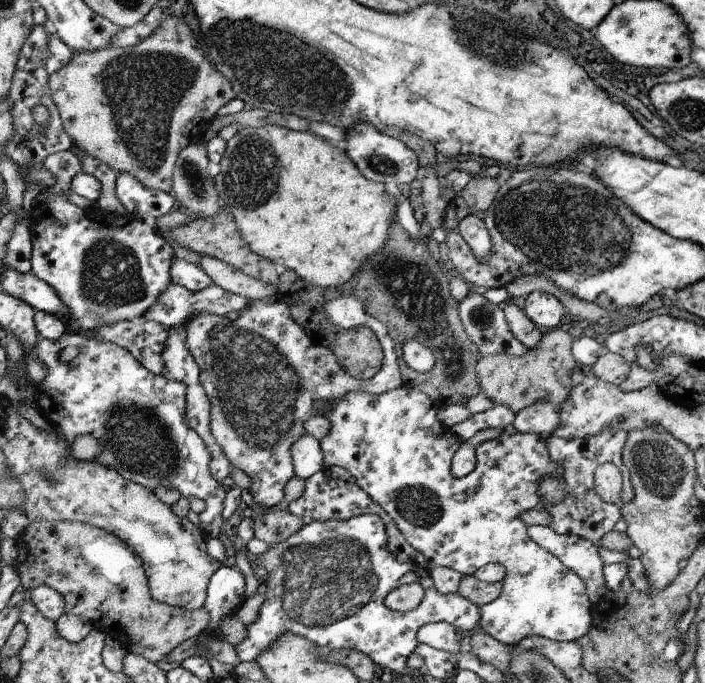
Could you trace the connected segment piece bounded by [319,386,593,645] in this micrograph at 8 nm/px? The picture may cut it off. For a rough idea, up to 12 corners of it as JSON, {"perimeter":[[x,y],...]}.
{"perimeter":[[403,386],[322,416],[339,466],[429,562],[504,564],[480,632],[576,641],[586,584],[528,536],[544,436],[460,439]]}

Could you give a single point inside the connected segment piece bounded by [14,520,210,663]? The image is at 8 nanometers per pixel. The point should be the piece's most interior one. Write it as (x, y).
(101, 579)

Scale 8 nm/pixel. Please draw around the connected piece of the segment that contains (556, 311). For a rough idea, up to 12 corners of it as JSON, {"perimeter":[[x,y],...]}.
{"perimeter":[[547,292],[525,298],[526,316],[552,331],[566,313]]}

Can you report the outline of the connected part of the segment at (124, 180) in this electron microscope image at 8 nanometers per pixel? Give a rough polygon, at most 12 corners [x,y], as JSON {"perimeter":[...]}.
{"perimeter":[[128,172],[117,175],[116,198],[127,214],[160,218],[178,204]]}

